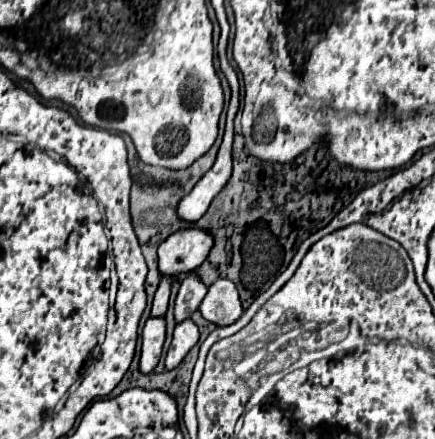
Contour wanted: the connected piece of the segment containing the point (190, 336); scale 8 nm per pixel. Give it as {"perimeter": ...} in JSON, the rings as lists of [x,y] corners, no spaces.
{"perimeter":[[[190,318],[178,322],[170,350],[166,354],[166,370],[176,368],[182,362],[182,358],[196,346],[196,342],[198,342],[198,326]]]}

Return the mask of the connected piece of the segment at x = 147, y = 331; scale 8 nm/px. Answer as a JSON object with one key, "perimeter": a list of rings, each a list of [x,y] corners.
{"perimeter":[[[162,316],[148,318],[142,330],[142,358],[140,358],[140,372],[148,374],[156,368],[162,346],[166,340],[166,320]]]}

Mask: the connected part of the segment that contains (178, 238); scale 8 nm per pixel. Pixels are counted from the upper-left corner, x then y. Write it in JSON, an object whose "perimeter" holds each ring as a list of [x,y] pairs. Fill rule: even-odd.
{"perimeter":[[[180,228],[158,248],[160,272],[180,274],[196,270],[208,256],[214,236],[204,228]]]}

